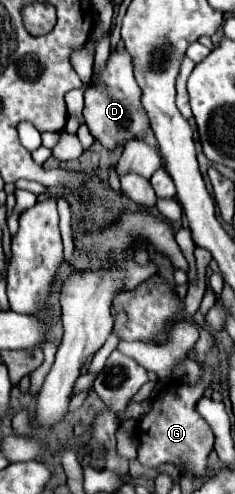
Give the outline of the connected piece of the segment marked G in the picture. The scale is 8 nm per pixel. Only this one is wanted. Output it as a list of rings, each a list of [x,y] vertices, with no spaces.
[[[203,368],[203,378],[195,388],[189,388],[181,382],[173,382],[157,400],[153,400],[153,410],[143,420],[137,422],[139,436],[139,454],[137,460],[147,468],[159,468],[161,464],[171,464],[181,468],[193,478],[205,478],[209,468],[209,454],[215,444],[215,436],[205,420],[197,414],[197,400],[203,396],[203,390],[211,386],[211,370]]]

